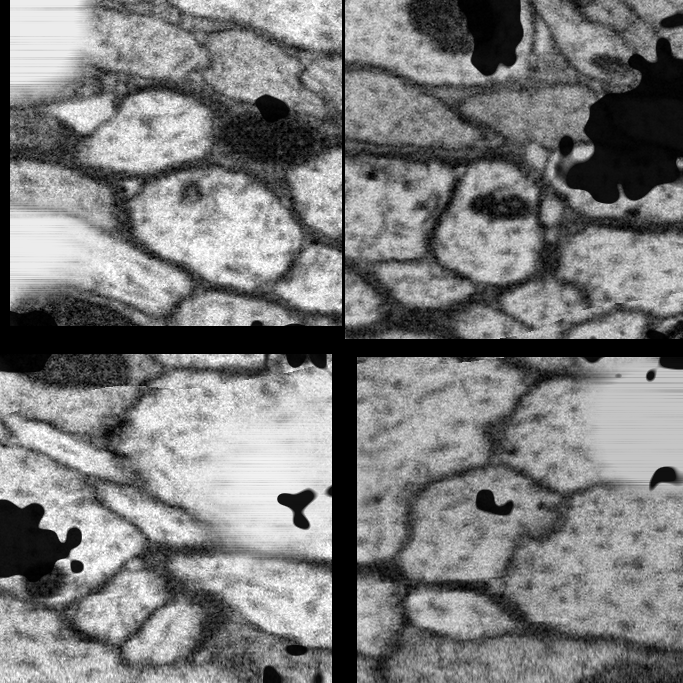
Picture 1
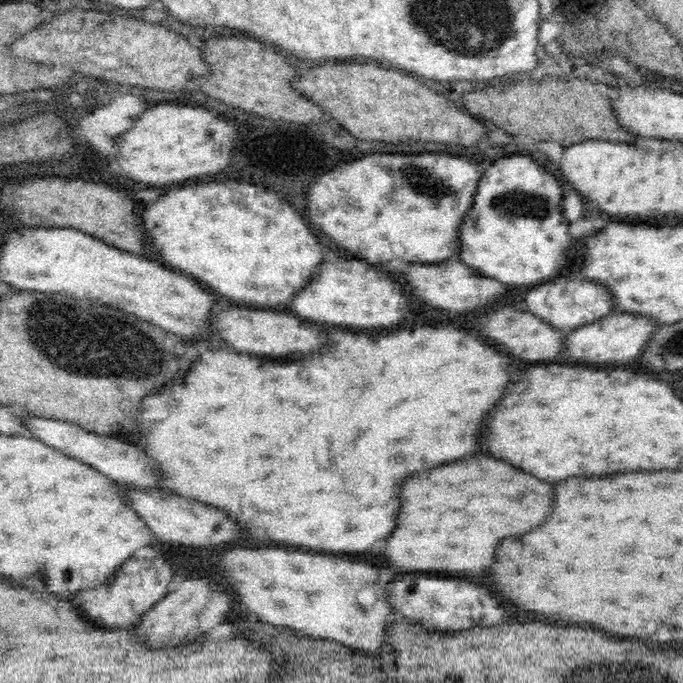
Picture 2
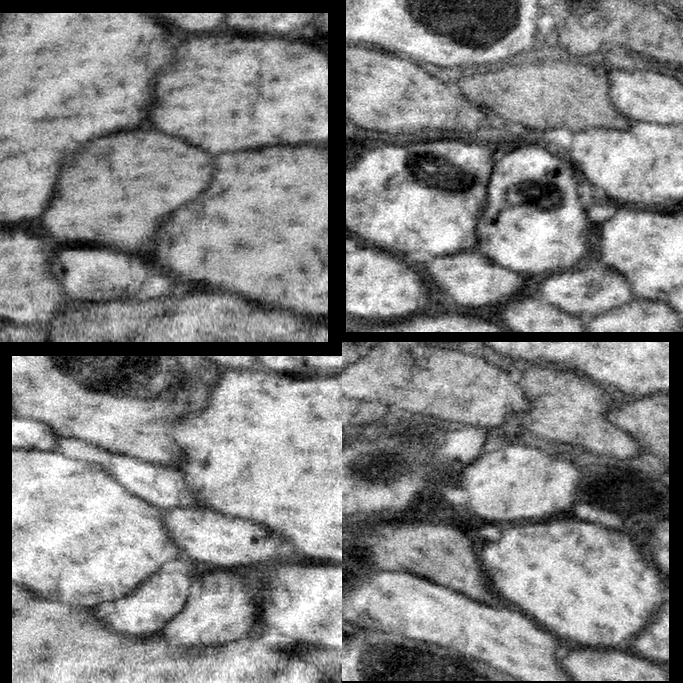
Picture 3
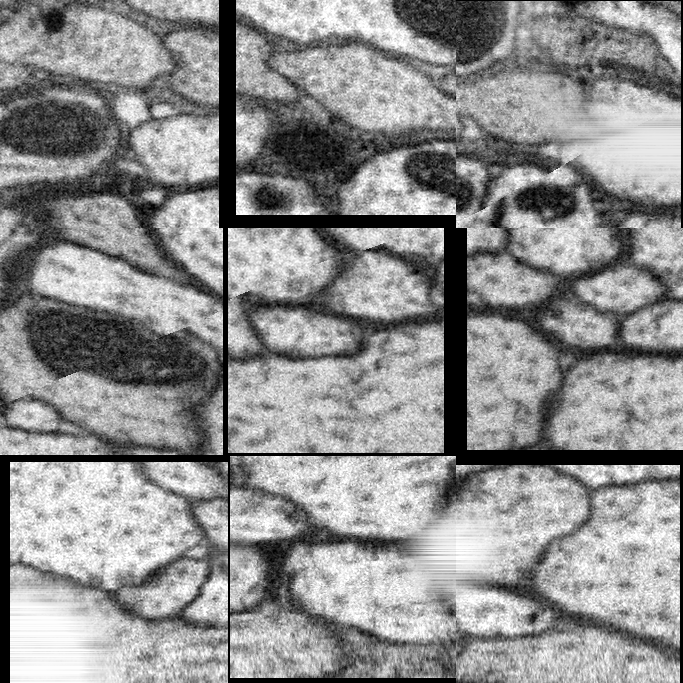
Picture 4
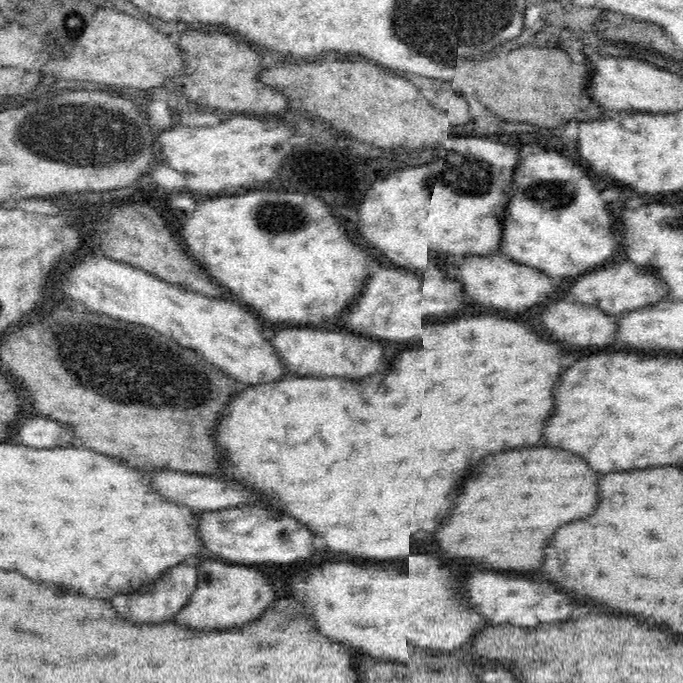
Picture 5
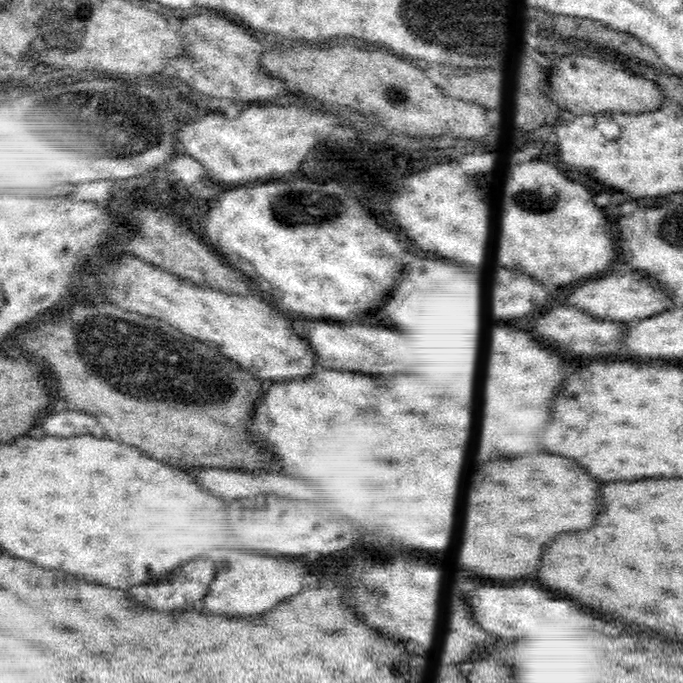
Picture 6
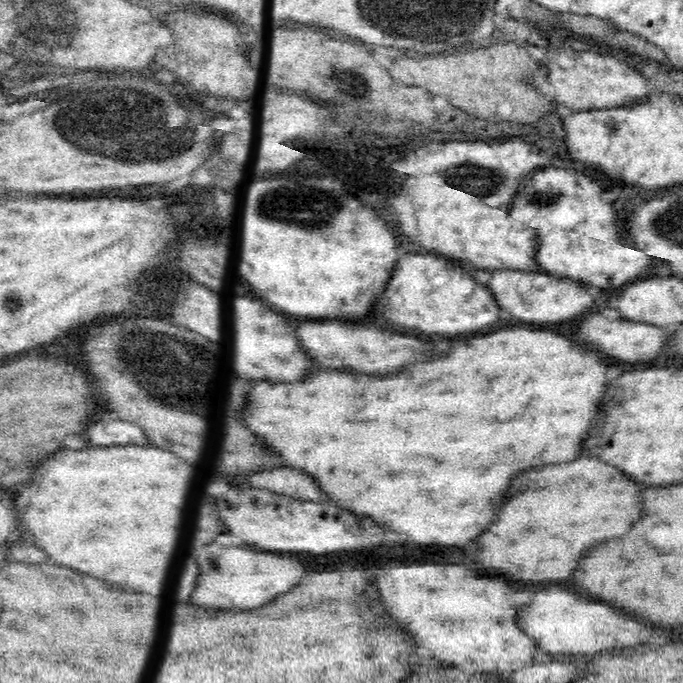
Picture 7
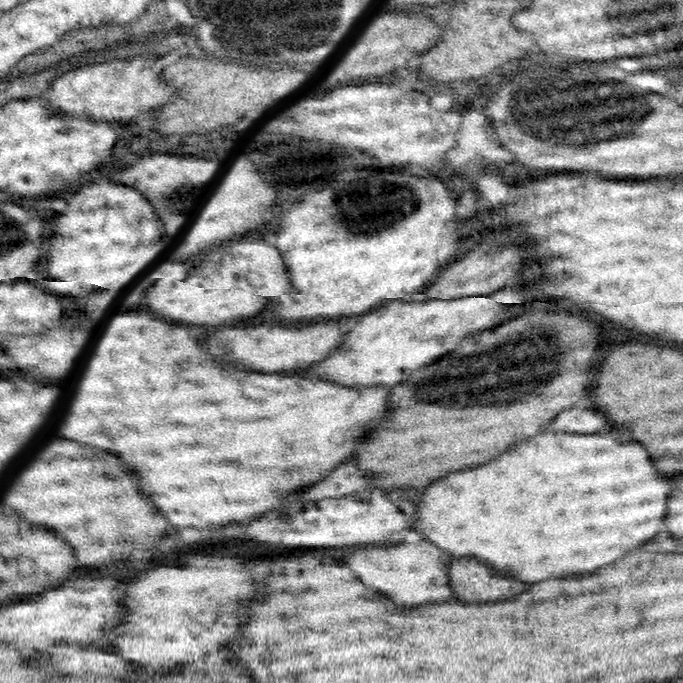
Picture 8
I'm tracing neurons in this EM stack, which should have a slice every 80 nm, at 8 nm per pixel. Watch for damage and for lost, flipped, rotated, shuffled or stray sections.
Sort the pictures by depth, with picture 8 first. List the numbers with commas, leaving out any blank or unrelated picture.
8, 7, 6, 5, 4, 3, 2, 1

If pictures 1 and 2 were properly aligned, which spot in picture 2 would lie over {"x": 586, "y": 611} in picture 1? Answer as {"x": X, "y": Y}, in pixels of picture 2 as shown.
{"x": 556, "y": 600}

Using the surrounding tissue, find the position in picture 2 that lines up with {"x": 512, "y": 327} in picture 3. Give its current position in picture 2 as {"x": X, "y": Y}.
{"x": 508, "y": 337}

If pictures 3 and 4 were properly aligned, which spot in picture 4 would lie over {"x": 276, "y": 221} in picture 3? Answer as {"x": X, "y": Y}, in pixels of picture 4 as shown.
{"x": 638, "y": 554}

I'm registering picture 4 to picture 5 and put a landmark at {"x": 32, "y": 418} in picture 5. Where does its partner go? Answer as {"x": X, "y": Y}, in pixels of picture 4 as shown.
{"x": 36, "y": 402}

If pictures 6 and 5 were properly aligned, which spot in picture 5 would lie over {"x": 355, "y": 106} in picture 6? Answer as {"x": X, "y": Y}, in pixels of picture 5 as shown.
{"x": 343, "y": 115}

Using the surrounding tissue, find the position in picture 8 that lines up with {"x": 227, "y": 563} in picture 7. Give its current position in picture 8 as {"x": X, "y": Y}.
{"x": 428, "y": 561}

